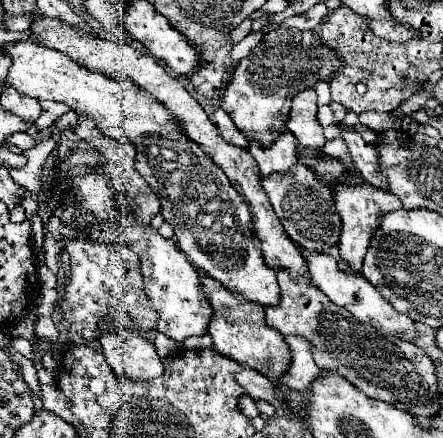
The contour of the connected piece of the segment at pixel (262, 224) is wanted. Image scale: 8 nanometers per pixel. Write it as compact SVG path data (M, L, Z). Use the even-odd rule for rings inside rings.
M37 17L31 31L41 45L67 55L77 65L81 65L89 71L113 77L115 81L133 81L141 91L145 91L147 95L157 99L161 105L165 105L165 109L171 113L171 119L181 127L181 131L189 139L199 143L199 147L213 159L213 163L217 167L221 167L221 171L229 177L233 187L241 193L241 197L249 205L253 229L261 241L265 263L275 271L279 271L279 269L289 271L289 275L293 279L299 279L299 277L309 279L307 261L301 255L299 247L285 235L285 229L281 227L281 223L279 223L279 219L261 187L259 167L257 167L257 161L249 155L249 149L241 149L241 147L225 143L225 139L219 137L217 127L211 123L211 119L207 117L203 107L189 95L189 91L177 79L173 79L159 63L155 63L153 57L139 53L137 49L133 49L127 43L113 43L107 39L99 39L95 35L77 35L77 31L73 31L71 27L65 27L65 23L57 23L55 19L49 19L49 17Z

